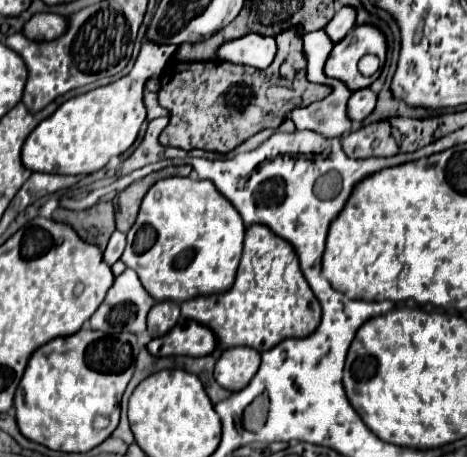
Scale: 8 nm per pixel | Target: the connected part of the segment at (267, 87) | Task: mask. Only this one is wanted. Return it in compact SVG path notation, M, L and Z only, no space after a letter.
M289 27L277 35L277 55L267 69L255 69L249 65L233 65L227 61L185 63L185 61L173 59L159 77L159 83L161 83L159 103L167 107L171 113L169 125L163 129L159 141L163 145L181 147L185 151L191 151L191 149L205 149L205 151L217 151L217 153L233 151L251 135L267 127L273 127L273 129L279 127L287 111L293 111L295 107L305 107L331 93L331 87L307 81L305 67L307 67L307 61L305 61L305 51L303 51L301 27Z

